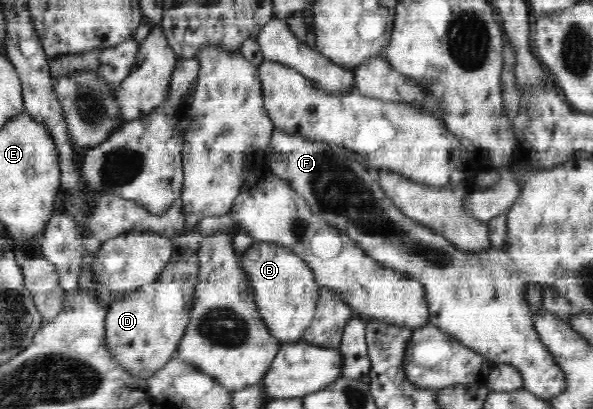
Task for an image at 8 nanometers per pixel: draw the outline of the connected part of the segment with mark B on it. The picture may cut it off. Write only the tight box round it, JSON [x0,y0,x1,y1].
[240,241,320,343]

